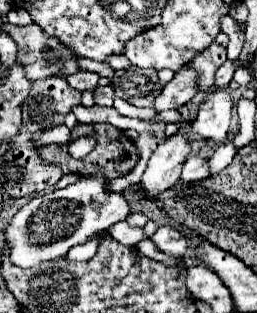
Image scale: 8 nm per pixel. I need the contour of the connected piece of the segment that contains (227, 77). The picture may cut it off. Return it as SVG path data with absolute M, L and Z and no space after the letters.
M227 60L215 74L215 88L225 88L231 82L231 78L233 74L229 74L229 60Z

